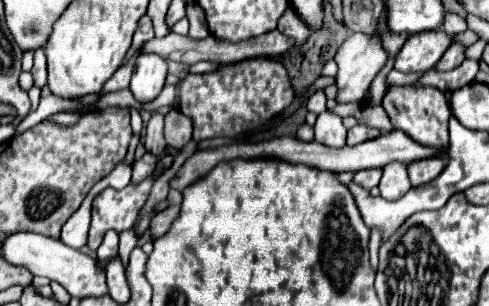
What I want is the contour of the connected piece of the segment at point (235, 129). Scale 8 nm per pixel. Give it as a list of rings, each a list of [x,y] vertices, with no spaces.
[[[251,58],[217,72],[189,74],[180,84],[179,110],[193,118],[193,140],[237,136],[263,126],[269,118],[288,108],[295,98],[290,77],[281,62]]]

